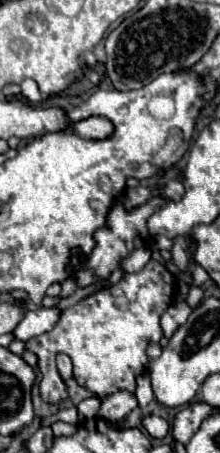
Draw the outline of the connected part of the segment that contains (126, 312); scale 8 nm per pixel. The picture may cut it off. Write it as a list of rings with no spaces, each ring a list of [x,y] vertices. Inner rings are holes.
[[[150,259],[140,273],[124,273],[120,283],[80,299],[74,307],[62,309],[58,323],[48,333],[26,341],[26,349],[38,357],[38,369],[42,373],[40,397],[54,405],[68,399],[66,383],[56,369],[58,353],[66,353],[72,359],[78,385],[86,387],[96,397],[106,399],[120,389],[134,393],[136,377],[148,369],[146,347],[150,343],[158,343],[162,337],[160,315],[170,305],[174,287],[176,281],[166,271],[166,267]]]

